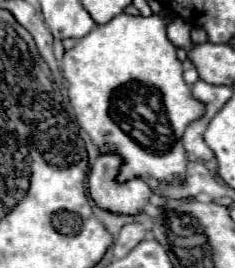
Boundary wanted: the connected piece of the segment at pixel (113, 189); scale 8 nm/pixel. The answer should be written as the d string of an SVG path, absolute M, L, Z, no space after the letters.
M101 153L89 171L89 193L101 209L135 215L143 209L153 193L139 177L129 179L127 183L119 183L119 167L119 155Z

